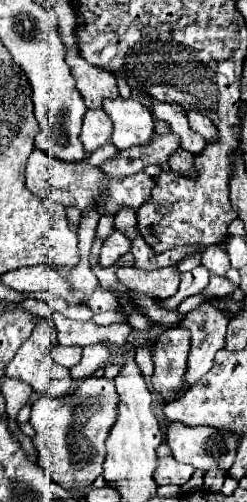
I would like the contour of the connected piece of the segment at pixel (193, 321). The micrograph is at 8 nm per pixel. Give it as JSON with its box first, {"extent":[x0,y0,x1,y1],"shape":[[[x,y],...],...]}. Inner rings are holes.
{"extent":[166,303,228,403],"shape":[[[202,303],[198,309],[186,315],[182,327],[186,327],[192,333],[188,371],[184,375],[184,387],[174,397],[166,399],[166,403],[182,397],[194,383],[198,383],[202,375],[210,371],[216,351],[224,347],[228,319],[226,313],[218,311],[218,307],[214,307],[212,303]]]}

